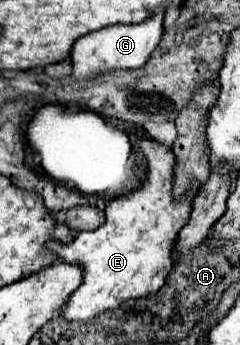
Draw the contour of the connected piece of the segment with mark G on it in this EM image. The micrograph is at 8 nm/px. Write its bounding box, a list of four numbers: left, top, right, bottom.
[71,16,163,80]

